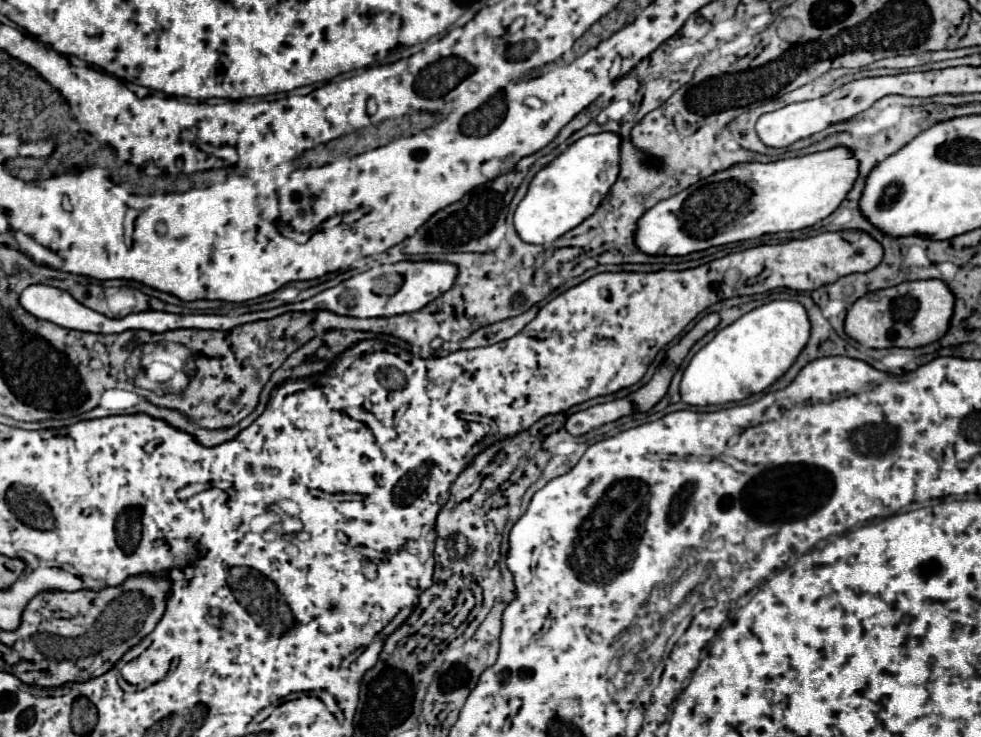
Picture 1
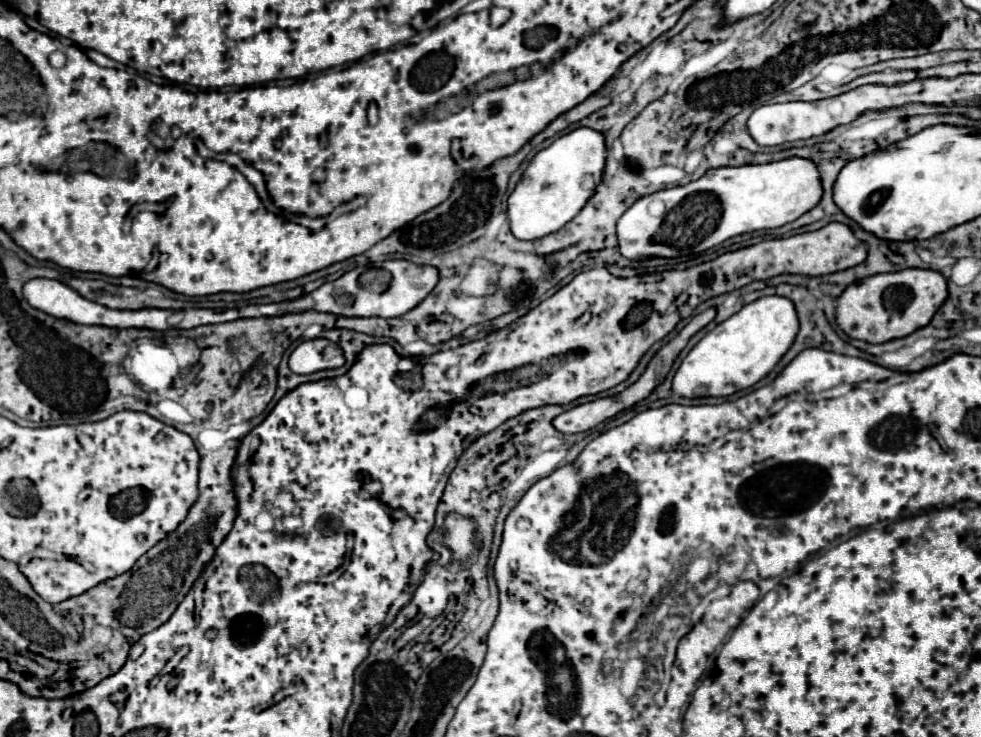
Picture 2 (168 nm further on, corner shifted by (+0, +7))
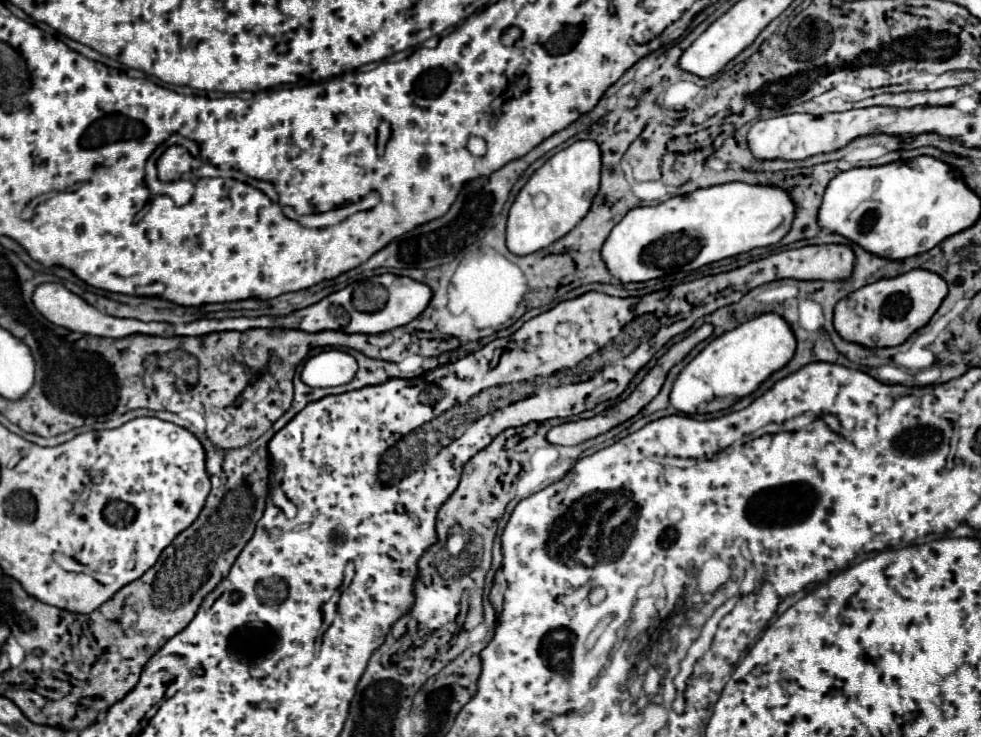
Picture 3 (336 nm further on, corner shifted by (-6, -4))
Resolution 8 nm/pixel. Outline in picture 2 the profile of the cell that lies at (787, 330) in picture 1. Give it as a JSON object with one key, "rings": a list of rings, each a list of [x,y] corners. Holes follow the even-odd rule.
{"rings":[[[765,296],[737,314],[717,324],[681,362],[673,376],[673,392],[693,398],[697,388],[705,388],[709,396],[729,396],[745,390],[765,378],[773,366],[791,348],[799,332],[797,312],[791,300],[781,296]]]}

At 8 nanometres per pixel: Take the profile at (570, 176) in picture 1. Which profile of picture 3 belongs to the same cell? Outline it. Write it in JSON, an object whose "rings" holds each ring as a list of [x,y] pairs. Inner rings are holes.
{"rings":[[[575,141],[561,149],[543,167],[539,167],[527,185],[519,191],[509,209],[507,247],[515,255],[529,255],[549,247],[567,235],[591,209],[601,181],[601,149],[595,141]]]}

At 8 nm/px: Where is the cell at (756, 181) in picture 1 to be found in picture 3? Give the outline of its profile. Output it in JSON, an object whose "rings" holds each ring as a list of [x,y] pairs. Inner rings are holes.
{"rings":[[[723,183],[707,189],[693,191],[689,195],[671,197],[655,207],[631,209],[611,231],[603,245],[603,259],[613,277],[621,281],[649,281],[669,273],[677,273],[687,265],[687,271],[695,271],[713,261],[733,257],[755,247],[767,247],[779,243],[793,225],[795,201],[791,195],[775,185],[749,185],[749,183]]]}

